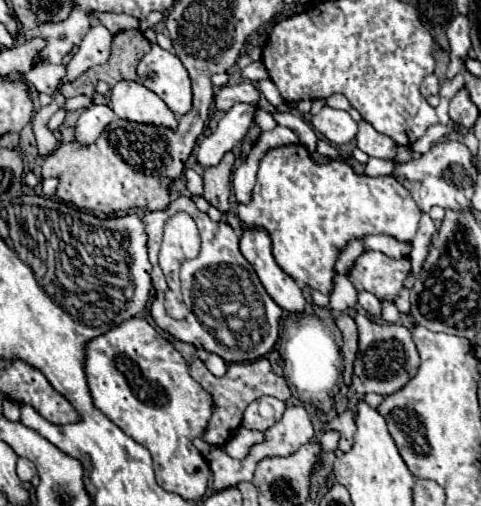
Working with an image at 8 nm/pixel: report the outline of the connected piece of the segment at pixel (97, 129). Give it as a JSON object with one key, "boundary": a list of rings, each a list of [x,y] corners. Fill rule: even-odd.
{"boundary":[[[91,105],[87,107],[81,117],[77,119],[75,125],[75,143],[79,145],[91,145],[99,139],[99,135],[103,133],[103,129],[111,123],[113,119],[113,111],[107,105]]]}

